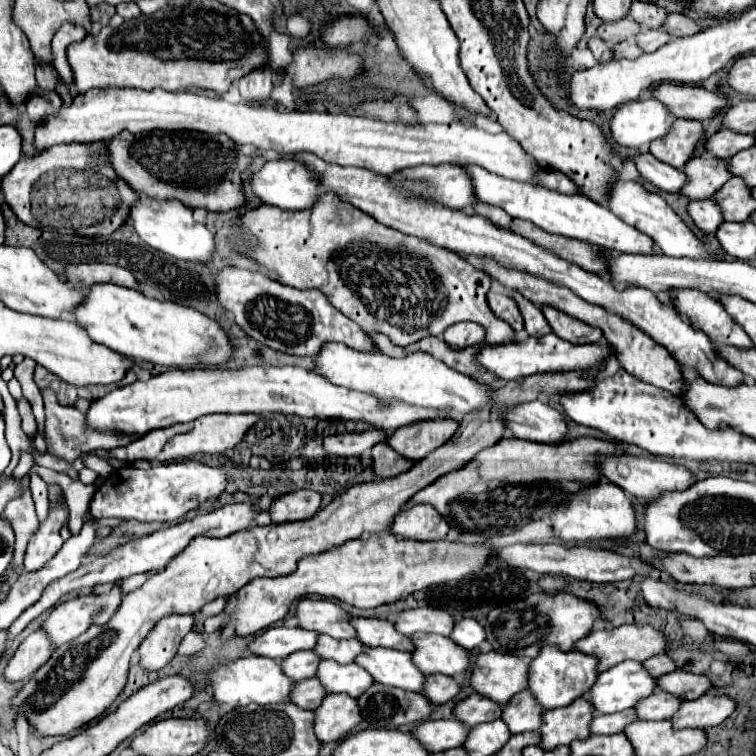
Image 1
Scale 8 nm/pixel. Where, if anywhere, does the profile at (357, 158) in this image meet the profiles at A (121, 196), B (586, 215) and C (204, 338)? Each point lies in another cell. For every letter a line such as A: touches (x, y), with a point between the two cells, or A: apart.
A: touches (70, 143)
B: touches (498, 174)
C: apart

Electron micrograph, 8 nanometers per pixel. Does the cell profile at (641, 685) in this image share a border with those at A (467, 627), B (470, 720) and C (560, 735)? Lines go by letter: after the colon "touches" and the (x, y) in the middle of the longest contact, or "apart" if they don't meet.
A: apart
B: apart
C: touches (591, 704)

